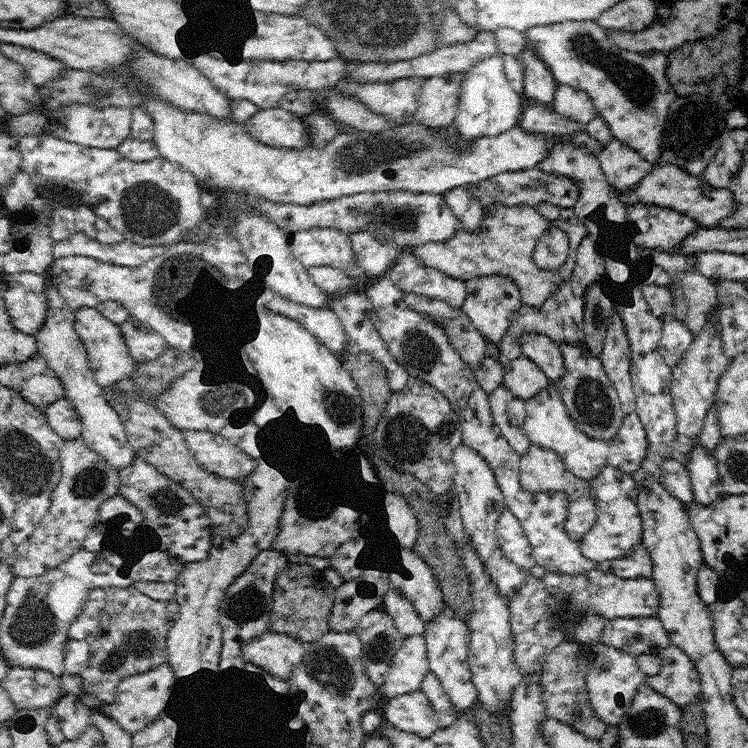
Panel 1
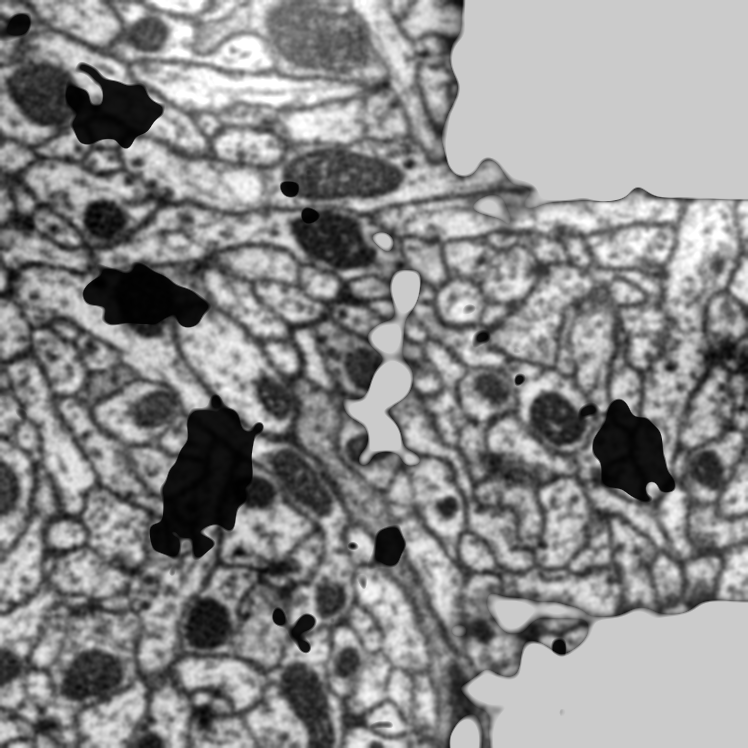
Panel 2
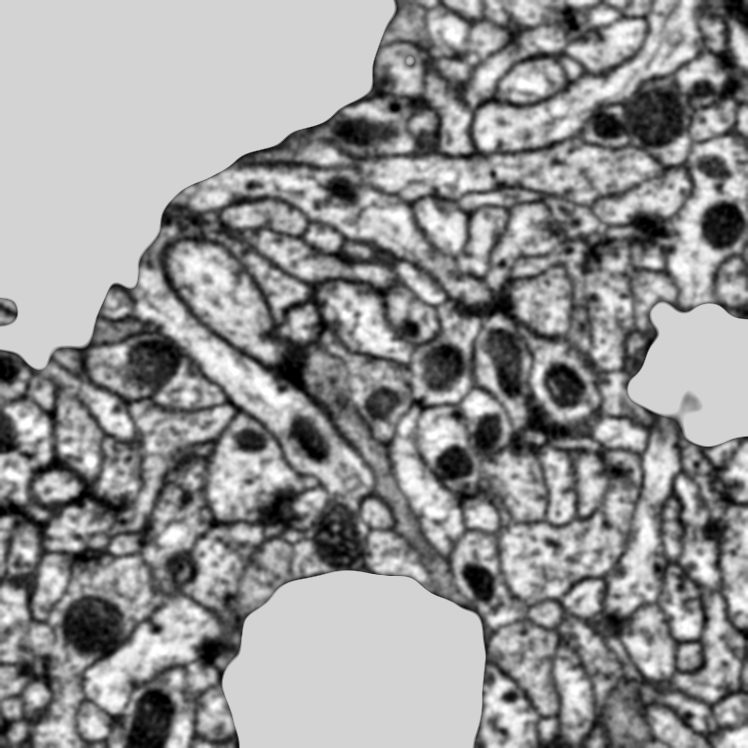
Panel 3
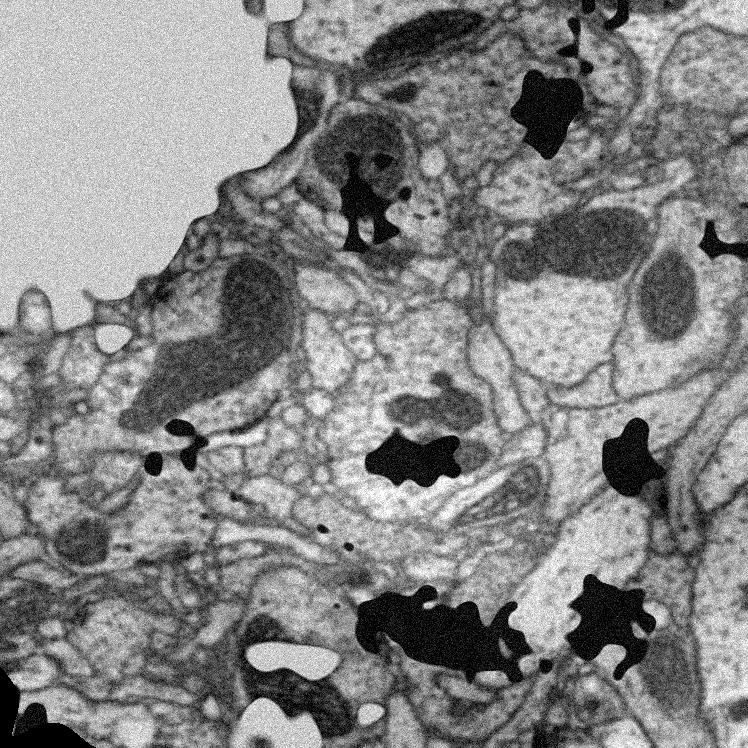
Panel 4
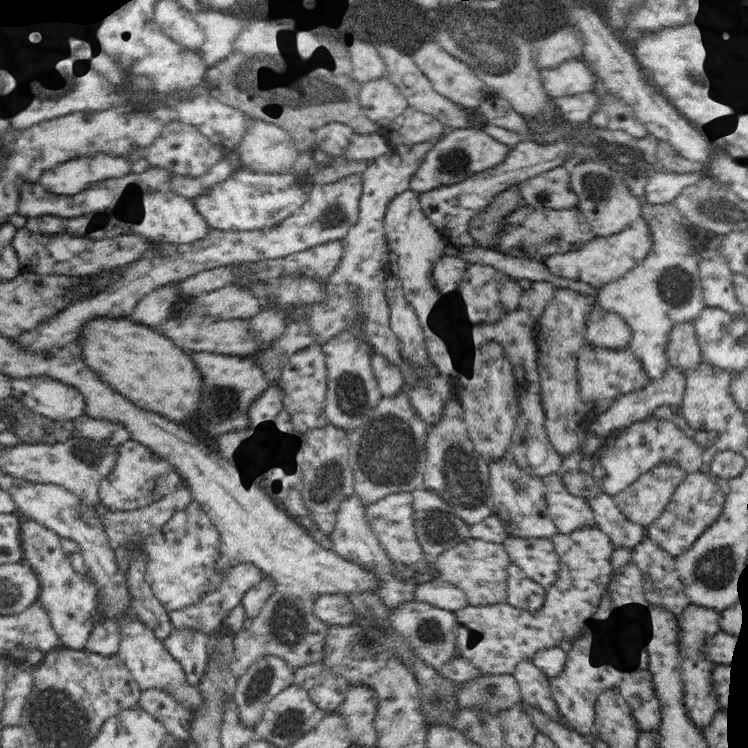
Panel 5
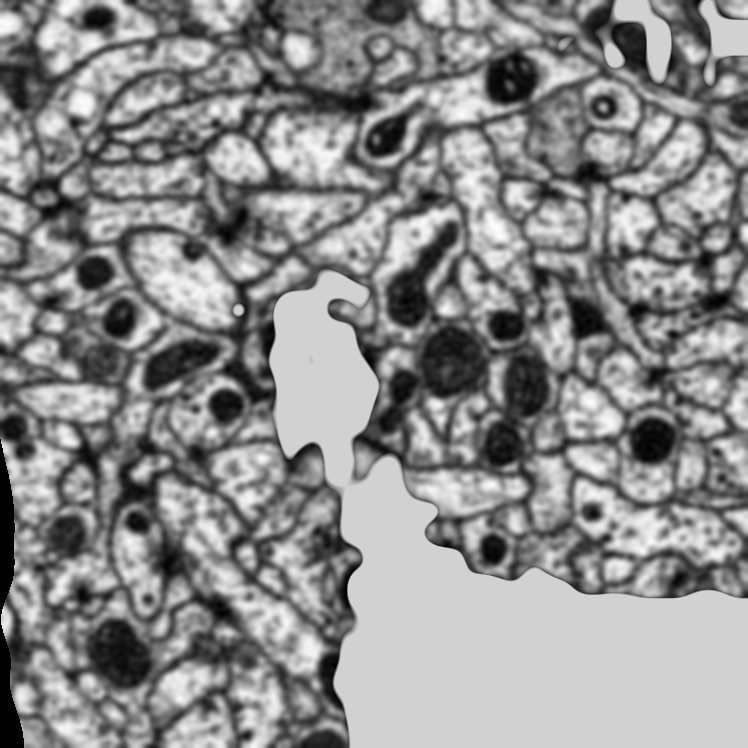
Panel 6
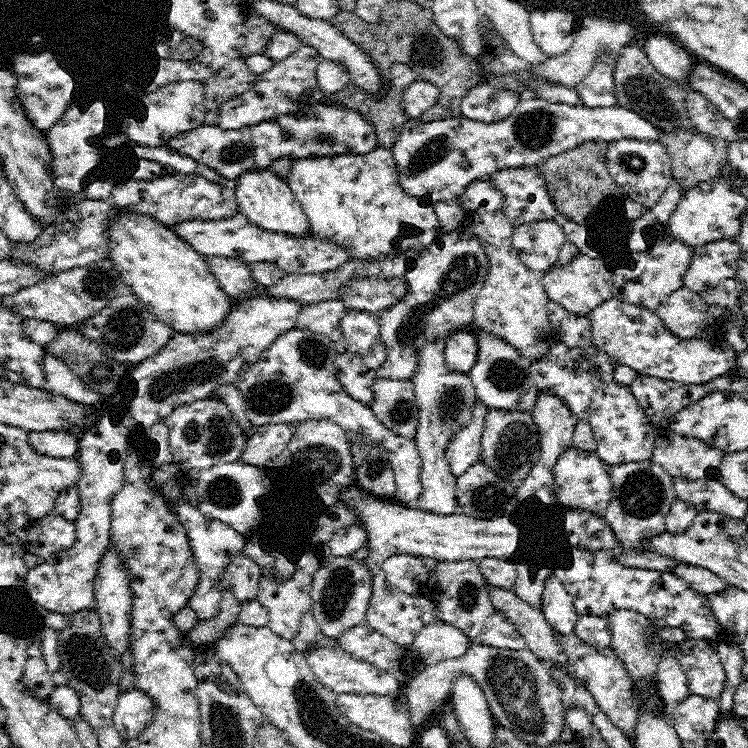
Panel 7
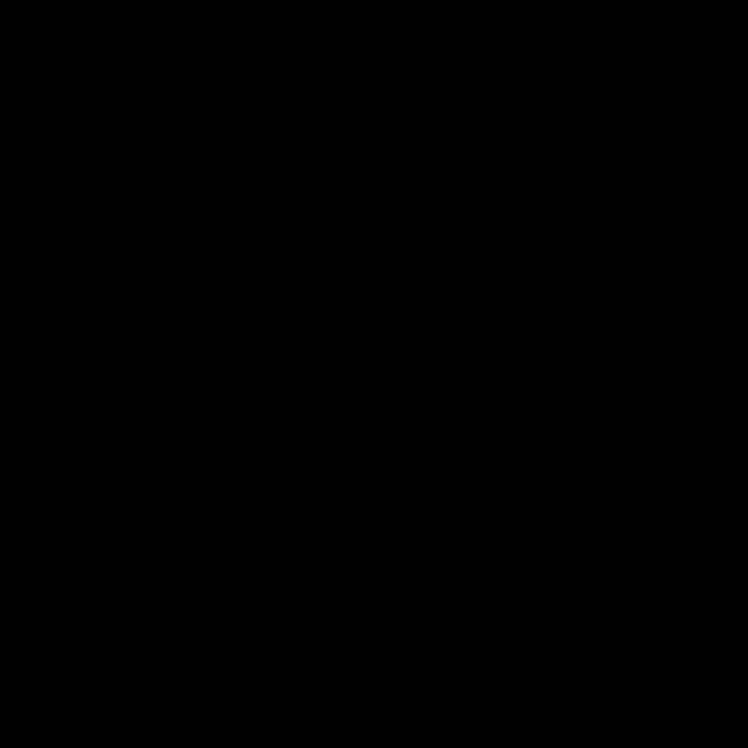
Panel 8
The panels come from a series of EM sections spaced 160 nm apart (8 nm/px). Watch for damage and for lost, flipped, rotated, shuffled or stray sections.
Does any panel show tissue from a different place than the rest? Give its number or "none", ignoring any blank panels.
4

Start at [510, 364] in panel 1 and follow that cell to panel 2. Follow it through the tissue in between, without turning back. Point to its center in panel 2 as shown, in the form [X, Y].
[484, 394]

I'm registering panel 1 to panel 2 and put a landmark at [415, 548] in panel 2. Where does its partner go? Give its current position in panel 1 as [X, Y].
[463, 543]

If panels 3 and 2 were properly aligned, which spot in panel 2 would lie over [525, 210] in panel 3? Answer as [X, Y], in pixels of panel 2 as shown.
[519, 253]

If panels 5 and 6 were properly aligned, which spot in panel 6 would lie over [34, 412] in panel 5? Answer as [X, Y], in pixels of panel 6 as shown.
[96, 347]

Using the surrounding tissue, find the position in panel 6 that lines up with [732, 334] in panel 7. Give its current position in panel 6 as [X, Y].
[731, 264]

